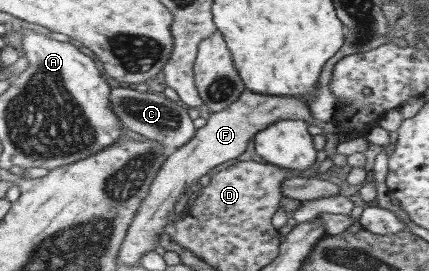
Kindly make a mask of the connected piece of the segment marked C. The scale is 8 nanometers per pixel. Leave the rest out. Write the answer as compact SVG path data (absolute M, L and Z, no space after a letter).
M120 85L111 88L108 101L114 113L119 115L119 121L123 121L127 129L146 138L157 140L167 149L175 150L184 146L195 135L196 129L193 126L193 119L187 112L187 107L162 94L151 91L139 93L134 86Z

